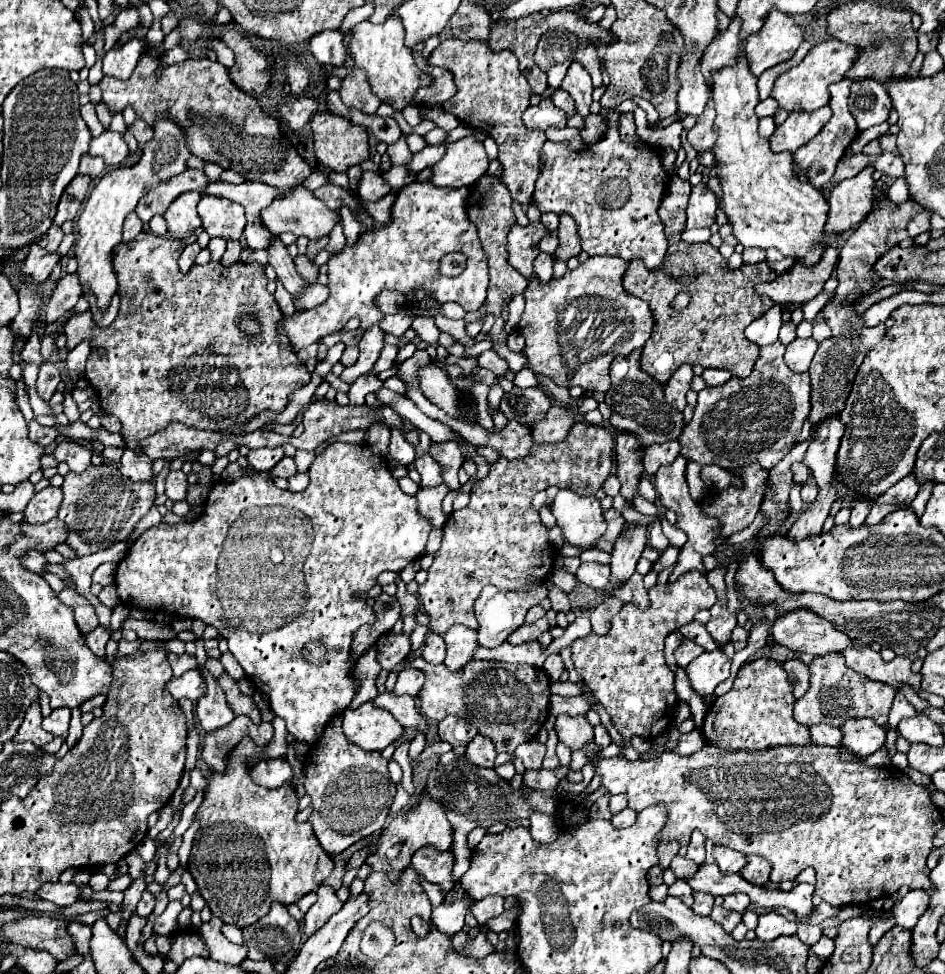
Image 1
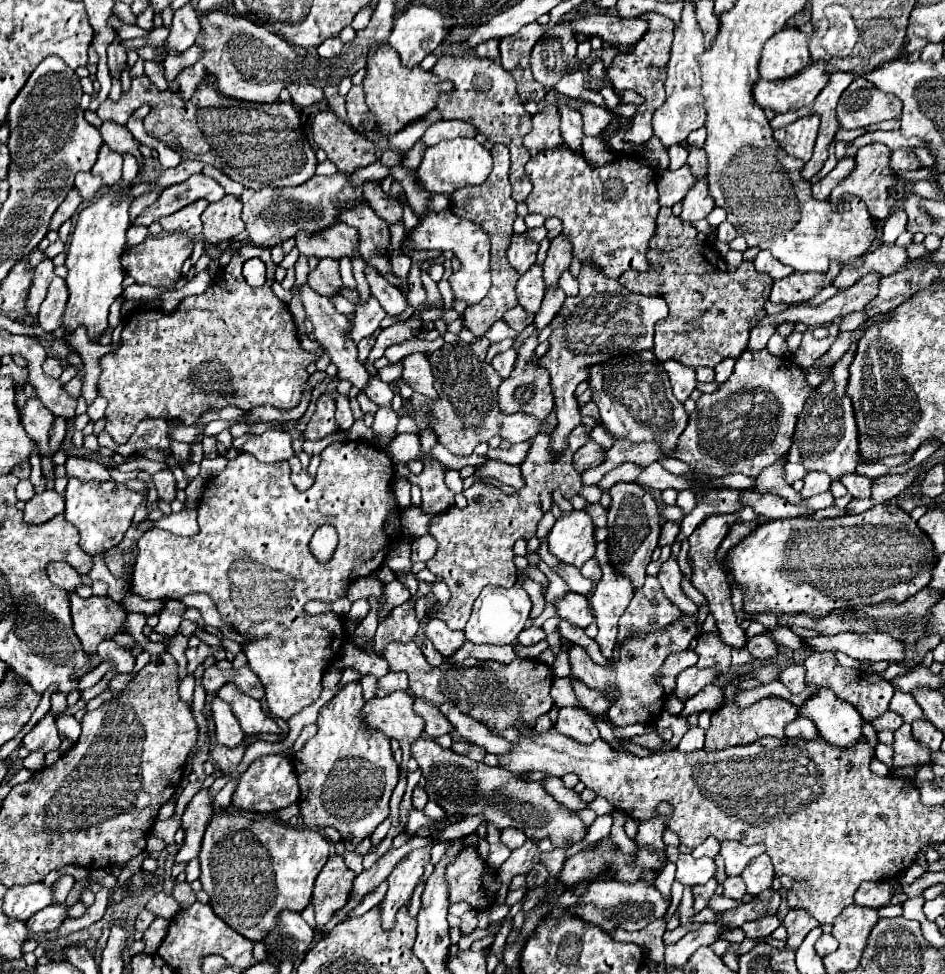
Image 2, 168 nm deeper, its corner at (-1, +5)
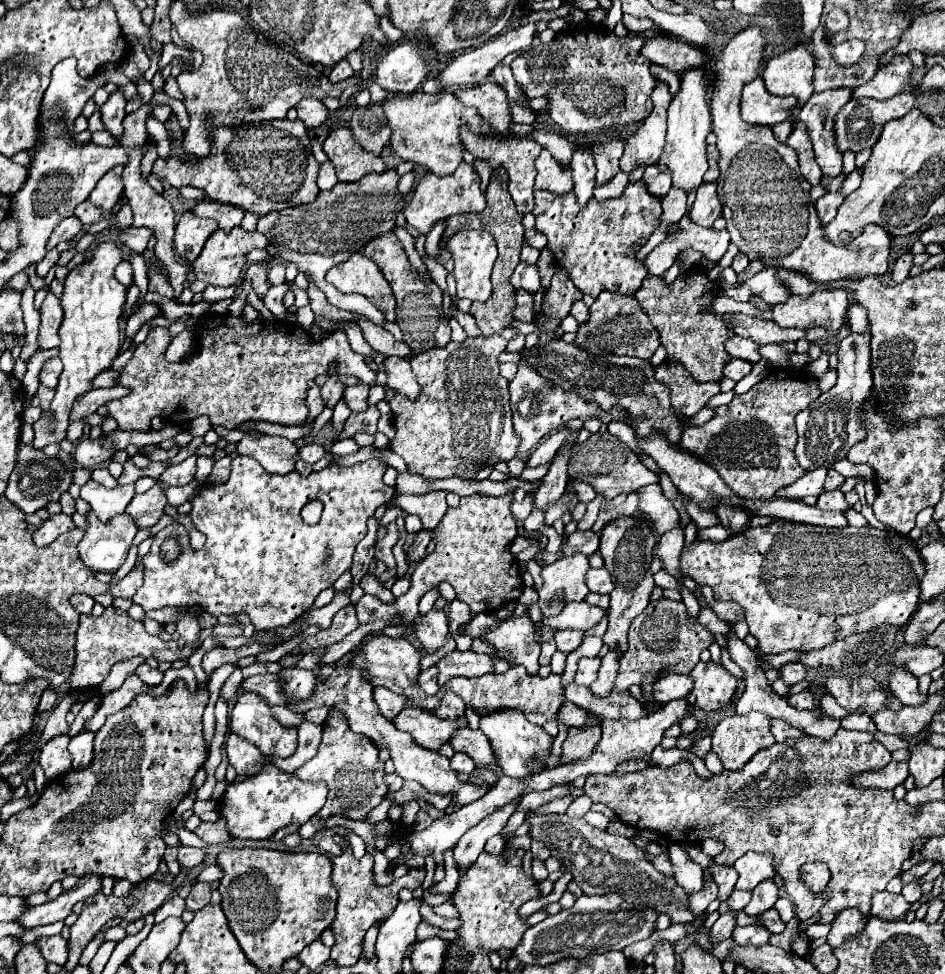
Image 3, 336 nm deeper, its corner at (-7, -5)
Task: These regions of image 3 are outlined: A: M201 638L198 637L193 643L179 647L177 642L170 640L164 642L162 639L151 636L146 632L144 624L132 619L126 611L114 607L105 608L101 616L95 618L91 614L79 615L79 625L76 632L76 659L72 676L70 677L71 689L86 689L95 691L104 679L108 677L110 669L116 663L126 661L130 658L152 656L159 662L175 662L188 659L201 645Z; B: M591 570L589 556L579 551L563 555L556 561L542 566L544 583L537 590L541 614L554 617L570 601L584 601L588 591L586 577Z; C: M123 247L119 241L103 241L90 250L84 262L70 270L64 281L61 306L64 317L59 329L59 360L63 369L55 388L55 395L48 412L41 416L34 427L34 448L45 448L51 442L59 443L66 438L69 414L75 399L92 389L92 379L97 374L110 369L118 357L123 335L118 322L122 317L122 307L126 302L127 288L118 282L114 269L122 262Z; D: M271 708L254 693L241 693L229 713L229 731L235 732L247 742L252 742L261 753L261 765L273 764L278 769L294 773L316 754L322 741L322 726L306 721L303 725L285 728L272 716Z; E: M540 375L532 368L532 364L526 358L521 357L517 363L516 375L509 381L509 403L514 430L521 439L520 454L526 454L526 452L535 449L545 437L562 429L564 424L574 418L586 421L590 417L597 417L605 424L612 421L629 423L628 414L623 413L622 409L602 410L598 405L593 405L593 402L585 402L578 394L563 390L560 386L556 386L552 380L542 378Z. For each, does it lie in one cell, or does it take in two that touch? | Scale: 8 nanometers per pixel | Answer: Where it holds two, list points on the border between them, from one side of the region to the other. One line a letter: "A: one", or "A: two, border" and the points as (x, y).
A: one
B: one
C: one
D: two, border (297, 728), (296, 749), (290, 755), (287, 757), (261, 755)
E: one

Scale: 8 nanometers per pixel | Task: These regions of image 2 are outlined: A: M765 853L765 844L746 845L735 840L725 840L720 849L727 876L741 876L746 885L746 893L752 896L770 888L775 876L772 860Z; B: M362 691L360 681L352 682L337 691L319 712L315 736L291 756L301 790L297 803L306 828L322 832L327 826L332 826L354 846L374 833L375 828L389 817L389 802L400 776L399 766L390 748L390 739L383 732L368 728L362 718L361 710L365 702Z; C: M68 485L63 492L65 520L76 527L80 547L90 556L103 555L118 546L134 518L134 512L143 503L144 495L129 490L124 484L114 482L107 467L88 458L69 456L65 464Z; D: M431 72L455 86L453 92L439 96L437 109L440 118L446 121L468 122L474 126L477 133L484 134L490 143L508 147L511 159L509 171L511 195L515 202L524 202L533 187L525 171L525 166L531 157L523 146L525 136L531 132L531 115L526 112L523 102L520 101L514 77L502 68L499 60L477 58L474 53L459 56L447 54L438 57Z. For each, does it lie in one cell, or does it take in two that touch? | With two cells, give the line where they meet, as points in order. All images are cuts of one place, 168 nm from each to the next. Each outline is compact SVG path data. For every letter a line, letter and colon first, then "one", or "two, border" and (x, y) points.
A: two, border (764, 853), (755, 857), (741, 872), (741, 875)
B: one
C: two, border (68, 478), (70, 476), (76, 477), (84, 482), (90, 480), (111, 480)
D: one

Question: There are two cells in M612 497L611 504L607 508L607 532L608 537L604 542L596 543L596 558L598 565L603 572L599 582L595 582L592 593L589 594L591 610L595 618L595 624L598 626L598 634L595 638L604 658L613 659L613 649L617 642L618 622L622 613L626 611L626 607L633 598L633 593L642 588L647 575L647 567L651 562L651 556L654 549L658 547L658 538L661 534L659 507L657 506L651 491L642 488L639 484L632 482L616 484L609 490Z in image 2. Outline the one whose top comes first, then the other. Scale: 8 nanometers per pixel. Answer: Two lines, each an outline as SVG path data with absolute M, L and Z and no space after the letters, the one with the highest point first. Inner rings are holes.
M632 482L616 484L609 490L612 497L611 504L607 508L607 540L604 541L608 545L609 562L615 572L620 576L630 579L632 583L633 593L642 588L647 575L647 567L651 562L651 556L654 549L658 547L658 538L661 534L659 507L657 506L651 491L642 488L639 484Z
M596 543L596 553L593 558L596 558L603 572L602 578L599 582L595 582L592 593L589 594L595 624L598 625L598 634L595 640L598 646L600 646L600 650L602 650L601 653L604 655L604 658L611 660L614 658L613 649L617 642L618 622L620 621L620 617L622 617L622 613L626 611L630 600L633 598L632 583L630 583L630 579L626 579L626 577L620 576L620 574L615 572L612 565L610 565L607 543Z

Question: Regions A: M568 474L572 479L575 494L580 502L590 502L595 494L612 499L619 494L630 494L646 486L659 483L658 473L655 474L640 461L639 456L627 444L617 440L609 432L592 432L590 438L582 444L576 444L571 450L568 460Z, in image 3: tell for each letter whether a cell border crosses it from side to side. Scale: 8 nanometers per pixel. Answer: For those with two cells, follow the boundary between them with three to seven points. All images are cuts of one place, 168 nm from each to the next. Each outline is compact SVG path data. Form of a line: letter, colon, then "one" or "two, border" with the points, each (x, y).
A: two, border (572, 480), (579, 479), (586, 482), (592, 488), (594, 494)

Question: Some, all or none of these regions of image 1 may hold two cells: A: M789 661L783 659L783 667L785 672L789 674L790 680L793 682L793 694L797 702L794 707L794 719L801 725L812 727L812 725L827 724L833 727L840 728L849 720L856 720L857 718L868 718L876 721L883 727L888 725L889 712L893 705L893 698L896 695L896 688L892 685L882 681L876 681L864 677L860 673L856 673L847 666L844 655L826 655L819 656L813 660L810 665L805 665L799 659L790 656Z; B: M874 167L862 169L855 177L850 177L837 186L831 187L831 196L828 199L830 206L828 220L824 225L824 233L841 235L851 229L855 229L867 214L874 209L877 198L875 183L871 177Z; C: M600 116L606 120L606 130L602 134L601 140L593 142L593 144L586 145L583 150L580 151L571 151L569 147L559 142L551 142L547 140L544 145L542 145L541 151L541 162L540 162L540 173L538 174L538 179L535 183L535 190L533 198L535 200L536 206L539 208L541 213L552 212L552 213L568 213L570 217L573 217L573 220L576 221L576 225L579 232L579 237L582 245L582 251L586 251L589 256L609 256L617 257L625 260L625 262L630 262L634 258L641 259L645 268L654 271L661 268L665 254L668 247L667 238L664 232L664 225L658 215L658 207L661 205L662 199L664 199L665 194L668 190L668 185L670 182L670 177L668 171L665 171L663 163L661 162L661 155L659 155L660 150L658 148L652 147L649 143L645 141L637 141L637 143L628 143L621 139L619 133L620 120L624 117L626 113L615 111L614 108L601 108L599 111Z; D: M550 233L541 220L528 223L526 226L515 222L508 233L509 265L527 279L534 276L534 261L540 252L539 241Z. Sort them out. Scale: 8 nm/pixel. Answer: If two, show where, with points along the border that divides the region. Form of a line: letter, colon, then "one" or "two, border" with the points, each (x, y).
A: two, border (808, 665), (808, 687), (798, 700)
B: one
C: one
D: one

